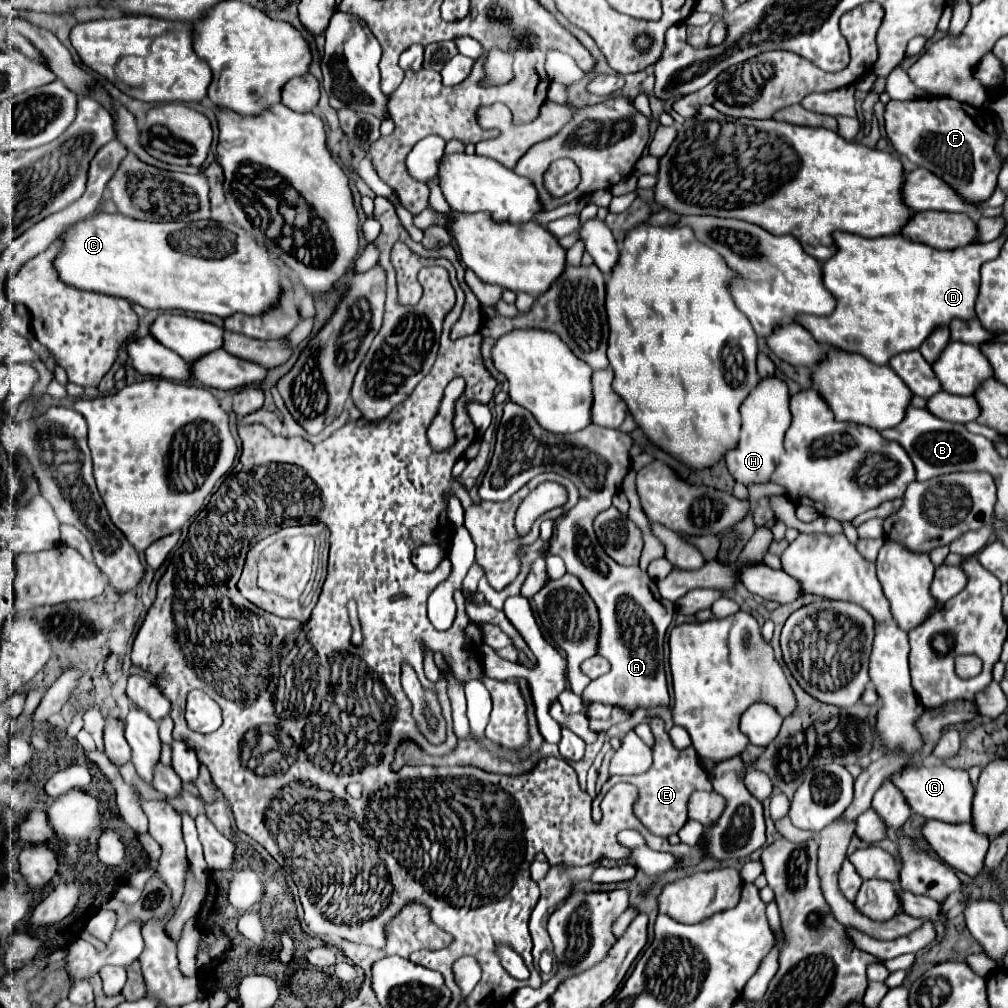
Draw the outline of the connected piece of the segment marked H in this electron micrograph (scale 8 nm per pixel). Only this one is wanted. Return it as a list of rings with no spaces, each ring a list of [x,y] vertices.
[[[779,378],[761,380],[759,388],[751,392],[751,398],[743,402],[741,416],[743,416],[743,426],[739,434],[739,444],[725,456],[729,474],[733,476],[735,482],[741,482],[743,486],[767,484],[779,464],[779,456],[783,452],[783,436],[791,424],[789,394],[785,382],[781,382]]]

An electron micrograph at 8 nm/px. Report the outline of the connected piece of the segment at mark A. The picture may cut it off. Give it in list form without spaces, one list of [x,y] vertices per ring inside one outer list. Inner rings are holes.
[[[509,400],[497,428],[497,440],[489,468],[479,484],[479,498],[497,502],[501,500],[501,492],[509,492],[509,476],[531,476],[531,472],[549,470],[569,476],[579,488],[577,506],[555,520],[553,536],[549,540],[549,554],[561,556],[567,572],[575,574],[595,600],[601,618],[599,654],[611,662],[611,672],[593,680],[583,690],[581,700],[585,706],[587,700],[597,700],[635,712],[639,708],[659,708],[669,704],[663,664],[663,638],[673,620],[675,604],[655,596],[651,588],[655,582],[639,566],[621,566],[609,558],[591,530],[595,516],[607,510],[613,496],[619,492],[629,466],[629,448],[631,438],[625,432],[593,424],[575,434],[551,434],[537,424],[531,412]]]

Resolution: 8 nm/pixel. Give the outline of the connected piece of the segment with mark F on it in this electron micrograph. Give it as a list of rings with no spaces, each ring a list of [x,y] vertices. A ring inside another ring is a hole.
[[[917,98],[909,102],[891,100],[885,108],[885,130],[893,148],[909,158],[915,166],[923,166],[965,198],[967,204],[985,204],[997,186],[1001,160],[995,154],[995,124],[991,116],[977,108],[973,116],[951,98]],[[973,118],[979,118],[979,126]]]

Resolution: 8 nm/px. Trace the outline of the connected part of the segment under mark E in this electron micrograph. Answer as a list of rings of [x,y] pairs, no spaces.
[[[659,716],[651,718],[649,722],[651,726],[651,732],[655,736],[655,744],[653,744],[653,764],[649,768],[649,772],[641,774],[641,776],[613,776],[609,778],[601,792],[597,794],[597,798],[593,800],[593,820],[599,822],[601,820],[601,800],[603,796],[607,794],[607,790],[611,786],[615,786],[617,782],[629,782],[637,788],[639,796],[633,804],[633,814],[641,820],[643,826],[647,826],[653,834],[657,836],[671,836],[671,834],[677,834],[685,822],[687,822],[687,800],[691,796],[691,792],[695,790],[707,790],[711,792],[713,786],[711,786],[711,780],[709,780],[709,774],[707,770],[701,766],[699,762],[699,756],[695,752],[695,748],[685,748],[685,750],[677,750],[671,740],[669,740],[669,734],[665,732],[665,724]]]

